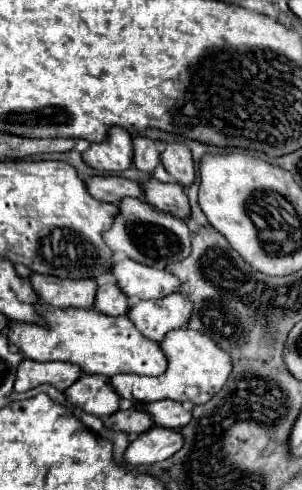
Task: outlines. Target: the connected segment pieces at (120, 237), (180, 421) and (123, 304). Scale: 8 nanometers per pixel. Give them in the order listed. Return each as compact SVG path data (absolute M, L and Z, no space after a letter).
M122 198L118 202L118 214L114 216L112 228L104 232L104 240L112 252L124 252L136 262L158 268L164 268L170 262L180 262L190 254L188 226L180 218L162 212L140 198Z
M156 400L148 404L136 404L134 408L148 412L152 422L162 428L182 428L192 418L190 410L184 404L174 400Z
M110 282L110 284L98 286L96 302L92 304L92 308L108 316L122 316L128 312L128 302L122 290L114 282Z

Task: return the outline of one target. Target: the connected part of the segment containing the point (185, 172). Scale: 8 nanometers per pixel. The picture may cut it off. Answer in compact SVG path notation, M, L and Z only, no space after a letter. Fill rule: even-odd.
M178 140L164 142L164 150L160 154L160 160L168 174L178 182L178 184L190 184L196 178L196 168L194 160L190 154L190 148Z

